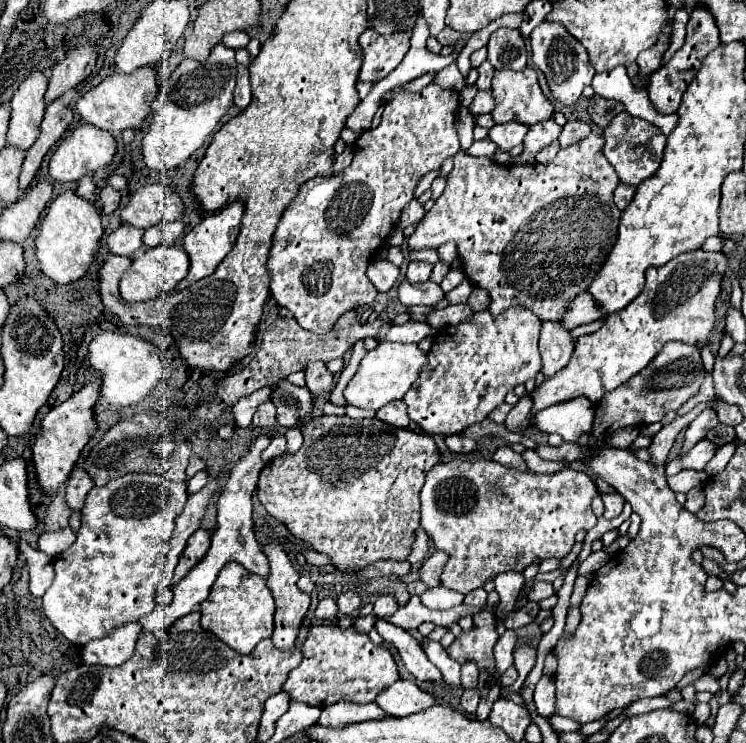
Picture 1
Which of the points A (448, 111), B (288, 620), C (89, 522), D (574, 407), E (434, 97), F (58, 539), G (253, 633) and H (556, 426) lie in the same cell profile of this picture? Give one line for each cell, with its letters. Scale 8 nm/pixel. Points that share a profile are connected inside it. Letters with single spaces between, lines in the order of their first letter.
A E
B
C
D H
F
G

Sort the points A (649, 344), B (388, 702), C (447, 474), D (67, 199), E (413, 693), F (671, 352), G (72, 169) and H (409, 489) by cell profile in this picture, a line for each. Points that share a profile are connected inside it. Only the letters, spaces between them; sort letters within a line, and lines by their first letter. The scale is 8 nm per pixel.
A
B E
C
D
F
G
H

